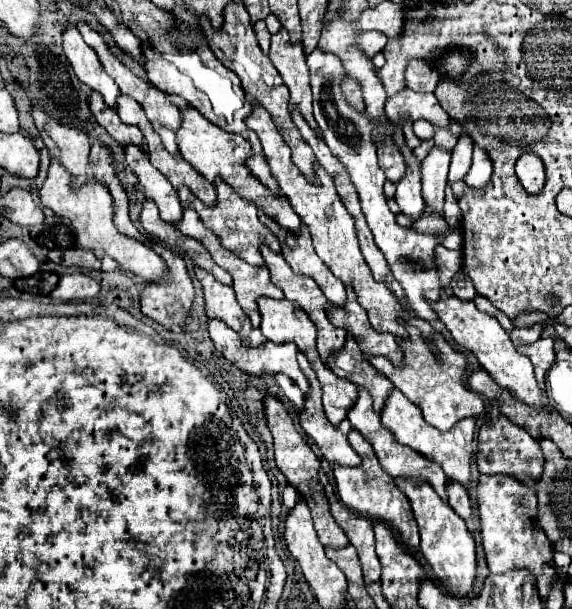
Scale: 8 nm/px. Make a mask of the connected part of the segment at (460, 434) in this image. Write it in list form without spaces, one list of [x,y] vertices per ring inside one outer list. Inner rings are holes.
[[[398,389],[390,391],[380,417],[382,417],[382,423],[394,433],[394,437],[396,437],[398,443],[404,443],[404,445],[412,447],[414,451],[422,453],[424,457],[428,457],[430,461],[440,463],[448,479],[460,481],[460,485],[464,485],[466,489],[470,487],[470,479],[472,479],[470,463],[472,463],[474,447],[476,447],[474,445],[474,419],[472,417],[468,417],[464,421],[458,421],[450,431],[442,433],[436,427],[428,425],[424,421],[424,417],[422,417],[420,409],[412,401],[408,401]]]

